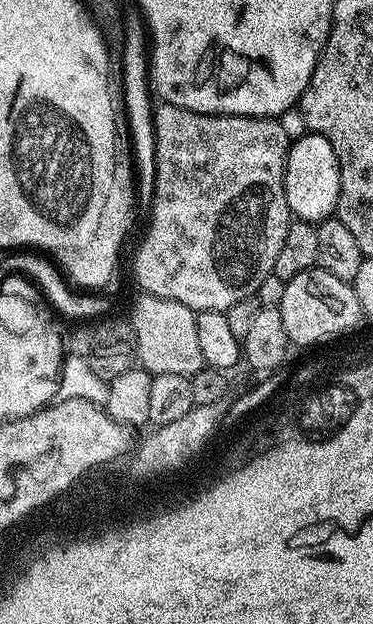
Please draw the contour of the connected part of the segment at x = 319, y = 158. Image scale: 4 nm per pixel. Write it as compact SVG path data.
M303 132L303 137L291 144L286 154L284 191L291 214L299 221L317 223L335 216L340 199L340 167L332 143L318 133Z

